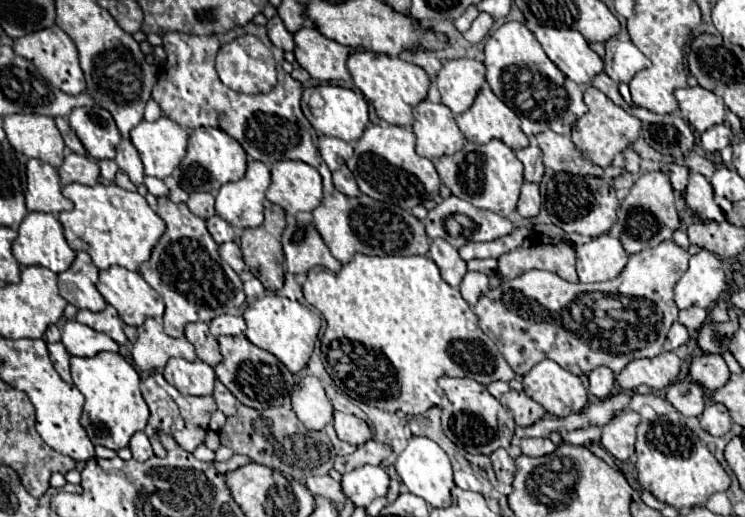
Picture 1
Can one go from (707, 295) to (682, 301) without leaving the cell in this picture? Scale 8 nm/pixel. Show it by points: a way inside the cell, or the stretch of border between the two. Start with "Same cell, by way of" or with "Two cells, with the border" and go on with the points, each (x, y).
Same cell, by way of (695, 294)

